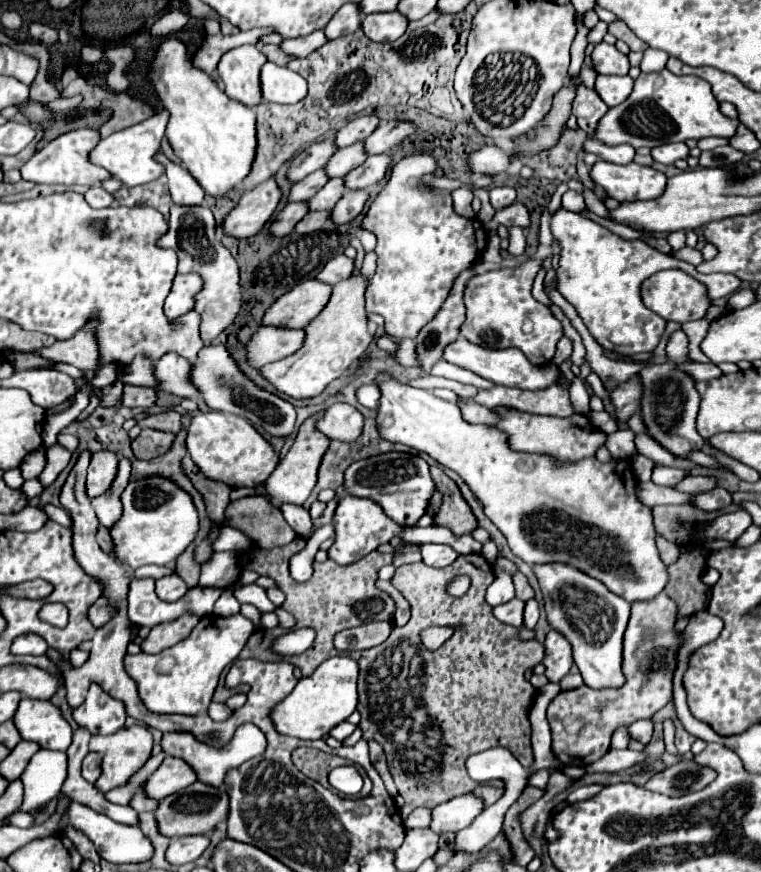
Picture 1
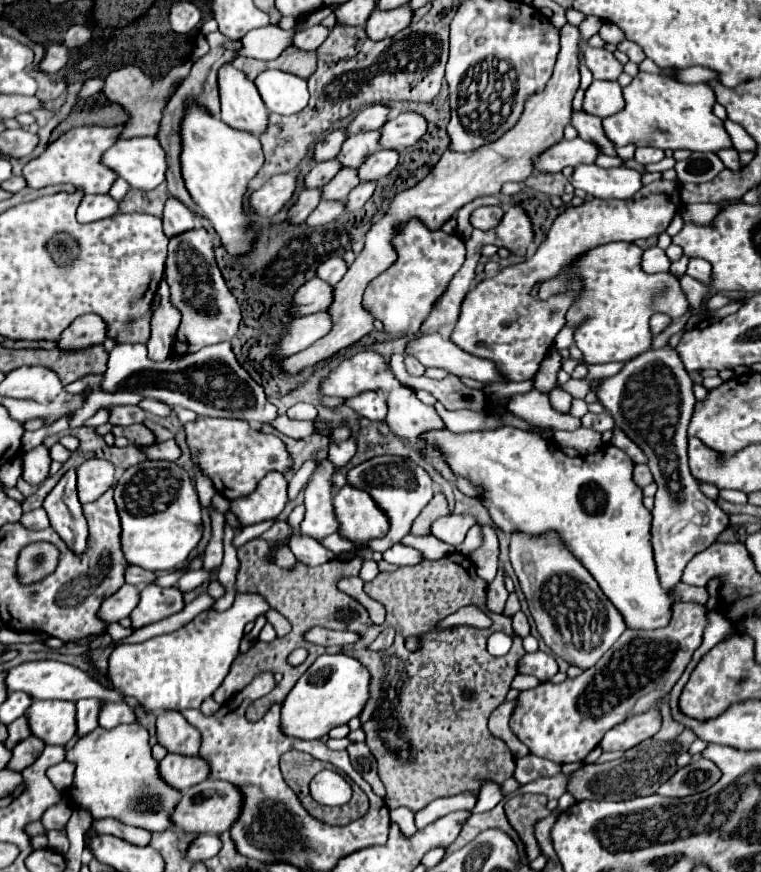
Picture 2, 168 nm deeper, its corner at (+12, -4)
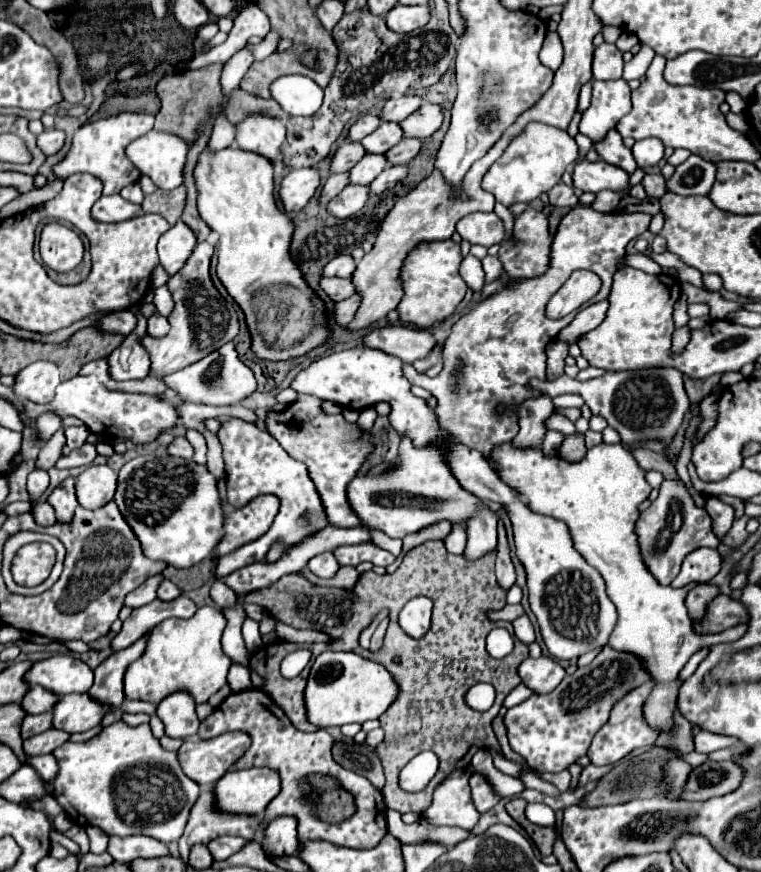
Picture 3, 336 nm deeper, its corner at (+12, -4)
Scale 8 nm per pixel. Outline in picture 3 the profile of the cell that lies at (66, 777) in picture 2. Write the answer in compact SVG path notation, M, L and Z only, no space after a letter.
M45 754L45 756L25 756L25 762L27 762L29 766L33 766L33 768L41 774L41 778L47 780L47 782L49 782L51 778L55 778L55 774L57 774L57 770L59 770L57 760L55 760L53 754Z

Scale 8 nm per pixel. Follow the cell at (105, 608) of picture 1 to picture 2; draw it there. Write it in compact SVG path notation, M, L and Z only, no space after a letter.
M123 584L115 594L107 596L107 600L103 600L101 608L99 608L99 620L113 624L119 622L121 618L127 618L133 608L139 604L139 588L131 586L131 584Z

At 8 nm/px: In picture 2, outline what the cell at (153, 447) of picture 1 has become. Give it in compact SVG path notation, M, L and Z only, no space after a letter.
M167 440L167 442L159 442L159 444L151 444L151 446L141 446L143 454L147 456L147 460L177 460L181 450L175 444L175 440Z

